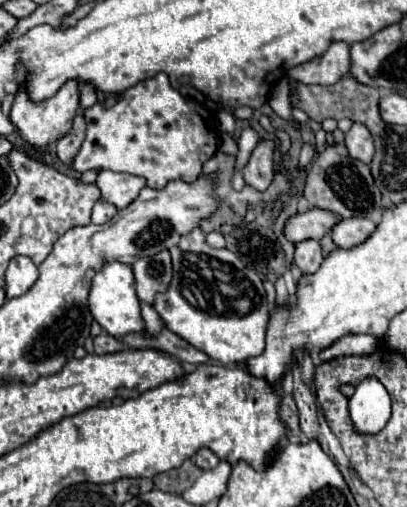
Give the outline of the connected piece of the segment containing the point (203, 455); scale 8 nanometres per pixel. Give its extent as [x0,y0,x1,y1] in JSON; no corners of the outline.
[195,448,219,470]

